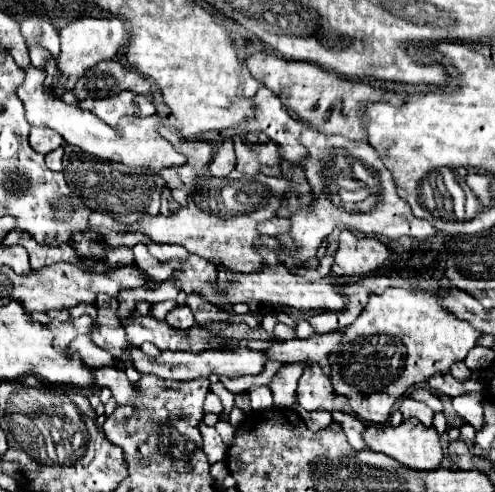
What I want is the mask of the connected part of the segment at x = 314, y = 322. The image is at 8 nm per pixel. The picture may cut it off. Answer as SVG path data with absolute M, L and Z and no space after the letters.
M337 311L317 313L317 315L309 317L309 323L315 329L315 333L329 333L329 331L337 331L341 327L347 327L347 325L337 325Z

